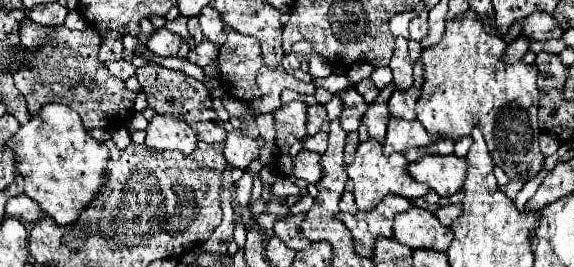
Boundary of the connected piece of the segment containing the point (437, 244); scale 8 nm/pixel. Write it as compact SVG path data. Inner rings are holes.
M411 207L395 217L393 237L411 249L447 251L453 241L453 231L439 223L439 219L421 207Z

